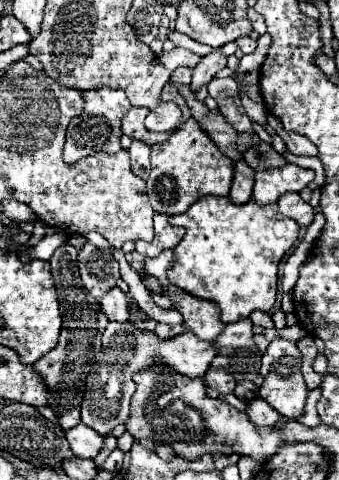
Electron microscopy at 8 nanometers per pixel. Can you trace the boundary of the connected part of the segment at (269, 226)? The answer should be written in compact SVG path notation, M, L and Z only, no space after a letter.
M200 197L194 205L188 207L186 213L172 215L170 217L172 225L186 227L186 235L174 249L174 263L168 269L168 279L172 285L202 297L210 299L220 305L222 311L222 321L224 323L234 323L238 319L246 319L252 311L272 311L276 303L276 273L278 273L278 263L284 257L284 253L294 245L298 239L300 225L292 221L290 217L284 217L278 209L276 203L270 205L256 205L256 201L248 201L244 205L232 203L230 197Z

